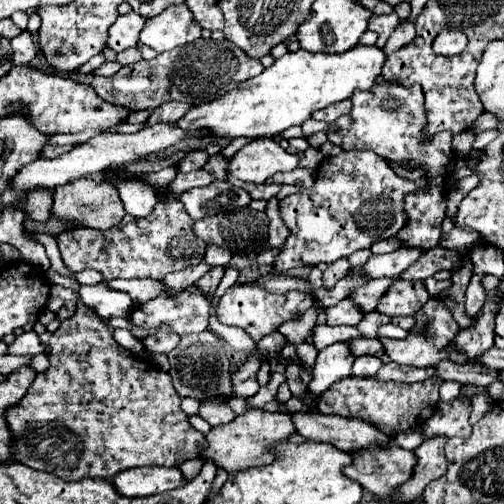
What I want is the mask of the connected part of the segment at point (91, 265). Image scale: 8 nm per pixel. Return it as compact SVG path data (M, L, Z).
M167 199L159 201L159 205L153 209L151 215L135 219L125 217L117 227L111 227L107 231L95 231L95 229L69 229L57 235L61 259L67 265L71 273L79 273L83 269L95 269L103 275L105 281L111 279L163 279L171 271L185 269L189 265L199 265L205 255L205 243L193 235L193 219L189 219L189 213L185 211L183 203L179 199Z

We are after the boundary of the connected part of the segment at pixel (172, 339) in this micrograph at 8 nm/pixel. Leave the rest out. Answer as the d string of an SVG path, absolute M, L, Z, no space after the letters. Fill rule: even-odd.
M155 333L155 335L149 335L143 343L151 355L169 353L169 351L173 351L173 347L177 347L179 337L173 333Z

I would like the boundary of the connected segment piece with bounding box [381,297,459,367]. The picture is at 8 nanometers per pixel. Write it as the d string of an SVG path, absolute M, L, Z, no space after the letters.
M431 297L427 301L425 307L421 307L421 311L417 311L415 315L417 323L415 327L409 331L407 339L389 339L389 337L381 337L381 343L385 347L385 353L391 357L391 361L399 363L399 365L413 365L413 367L433 367L443 359L457 359L457 355L453 355L453 351L445 351L445 347L449 347L449 343L455 339L455 335L459 333L459 325L455 323L451 311L443 305L443 301L439 297Z

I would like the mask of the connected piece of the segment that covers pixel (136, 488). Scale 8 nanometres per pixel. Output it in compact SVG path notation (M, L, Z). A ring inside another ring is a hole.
M133 467L117 473L111 481L125 497L147 497L177 489L185 483L179 467Z

